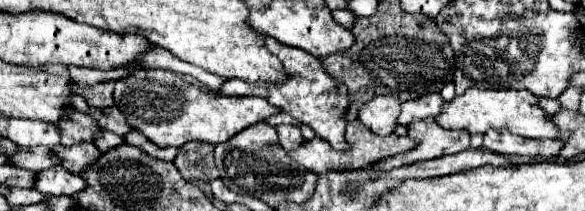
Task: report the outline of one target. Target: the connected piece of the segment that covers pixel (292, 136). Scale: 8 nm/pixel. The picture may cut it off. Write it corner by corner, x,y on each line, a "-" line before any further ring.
279,125
277,135
279,135
279,145
285,151
293,151
293,149
297,149
305,143
305,139
301,135
301,129
295,127
295,125

